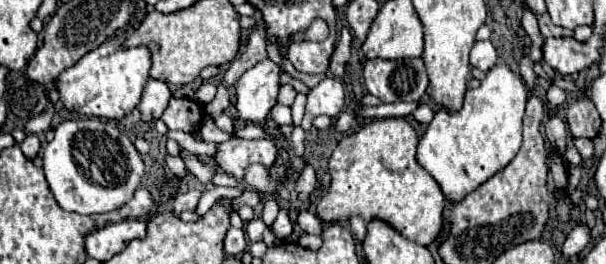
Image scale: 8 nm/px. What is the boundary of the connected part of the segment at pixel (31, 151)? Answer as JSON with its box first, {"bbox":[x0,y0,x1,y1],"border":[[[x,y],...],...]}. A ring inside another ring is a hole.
{"bbox":[19,134,41,160],"border":[[[27,134],[27,138],[25,138],[19,146],[21,146],[23,154],[25,154],[29,160],[33,160],[33,158],[37,156],[39,148],[41,148],[41,142],[39,142],[39,138],[37,138],[35,134]]]}

